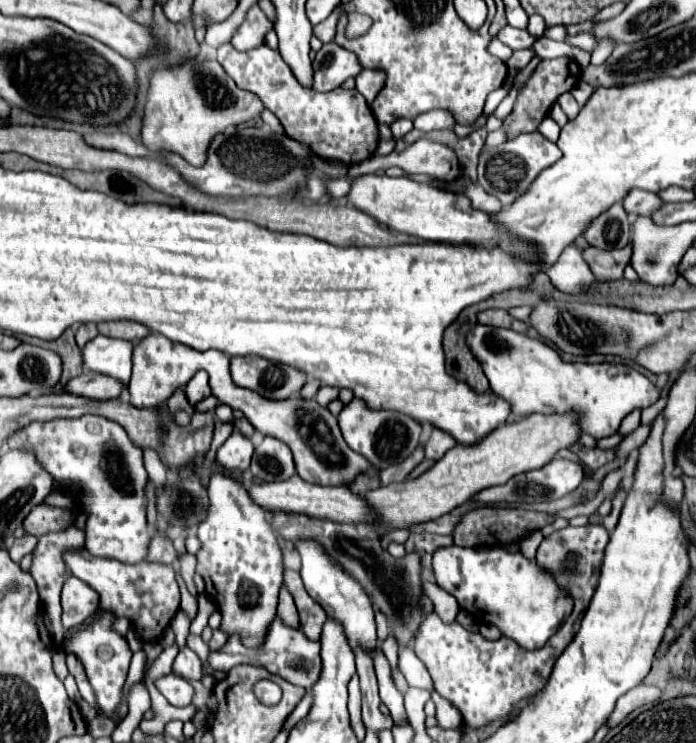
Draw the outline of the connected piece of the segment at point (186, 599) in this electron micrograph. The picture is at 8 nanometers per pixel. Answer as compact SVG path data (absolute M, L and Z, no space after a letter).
M176 572L176 580L181 593L180 609L182 609L182 611L184 611L184 613L190 617L190 621L192 621L198 611L197 598L192 596L188 591L187 586L179 572Z

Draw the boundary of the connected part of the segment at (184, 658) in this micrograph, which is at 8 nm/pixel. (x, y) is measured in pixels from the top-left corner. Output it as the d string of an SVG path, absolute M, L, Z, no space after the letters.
M188 647L180 649L180 653L178 653L176 661L174 661L174 673L182 675L182 677L188 677L188 679L200 679L202 677L202 661L200 661L200 657Z

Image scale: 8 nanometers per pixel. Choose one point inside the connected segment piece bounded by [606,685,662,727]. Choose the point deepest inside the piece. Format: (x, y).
(642, 695)

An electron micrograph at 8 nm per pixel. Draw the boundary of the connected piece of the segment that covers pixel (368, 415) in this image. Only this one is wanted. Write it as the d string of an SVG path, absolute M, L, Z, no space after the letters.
M352 399L342 413L338 415L338 425L344 435L348 447L360 455L364 455L374 469L386 469L390 465L402 463L420 443L422 427L410 417L402 417L402 413L386 413L386 411L370 411L364 401Z

